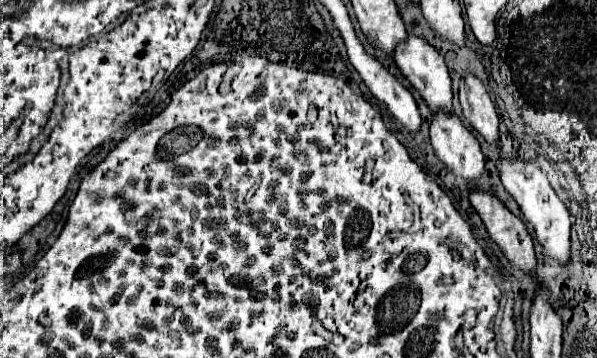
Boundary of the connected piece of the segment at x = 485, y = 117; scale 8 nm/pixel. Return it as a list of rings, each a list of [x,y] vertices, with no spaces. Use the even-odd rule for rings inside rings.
[[[465,75],[459,81],[459,101],[463,107],[465,119],[473,125],[477,133],[483,135],[489,145],[497,147],[499,143],[499,119],[495,113],[495,105],[485,89],[485,85],[475,75]]]

